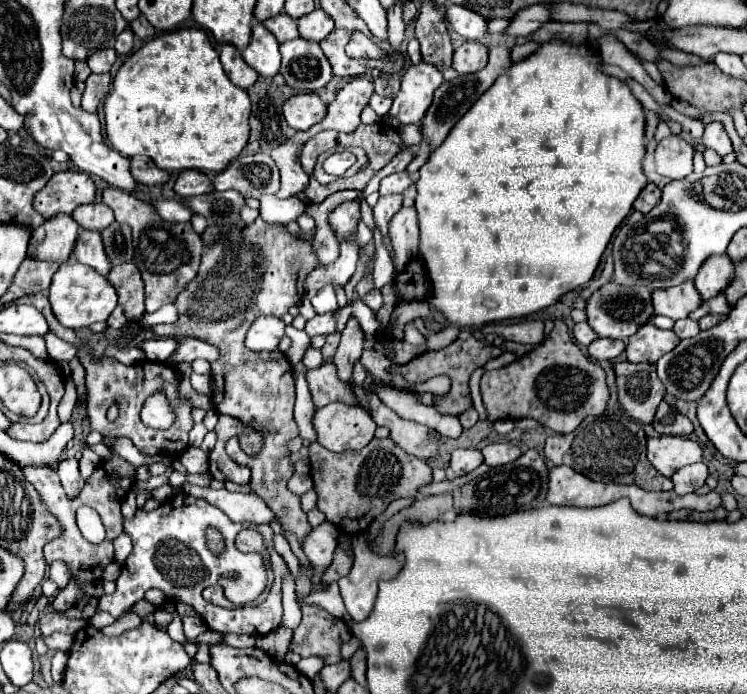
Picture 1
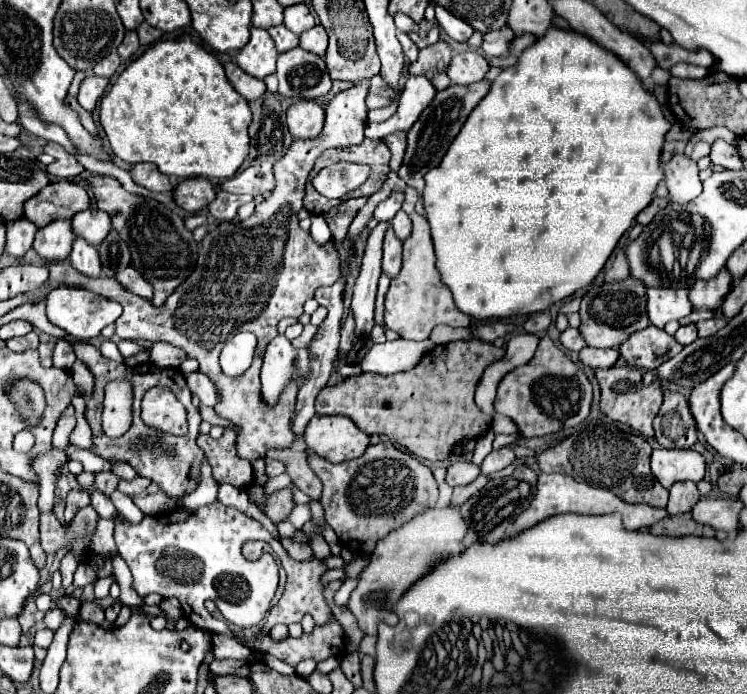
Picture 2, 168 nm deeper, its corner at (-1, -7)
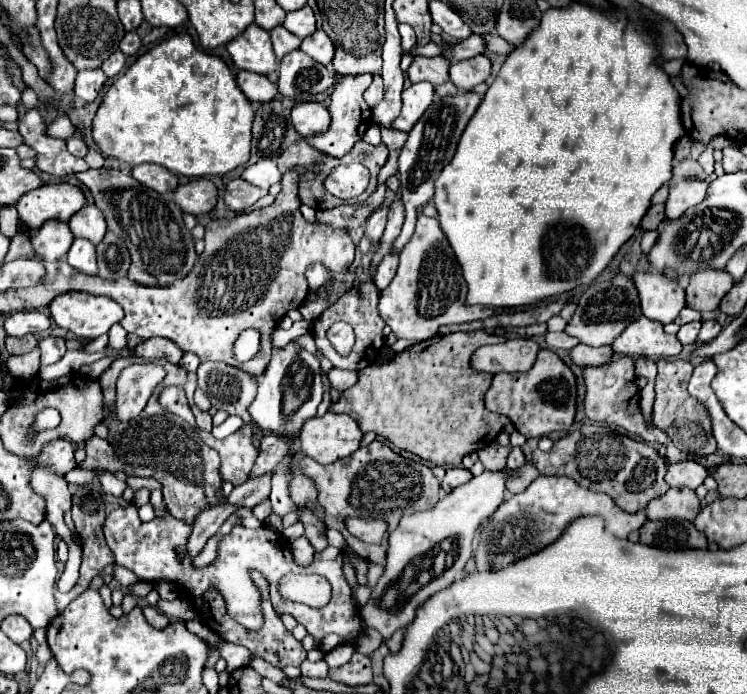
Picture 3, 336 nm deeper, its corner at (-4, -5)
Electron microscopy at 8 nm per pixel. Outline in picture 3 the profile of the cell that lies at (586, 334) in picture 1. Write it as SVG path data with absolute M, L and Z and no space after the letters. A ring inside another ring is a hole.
M562 331L562 333L548 333L548 335L546 335L546 343L548 343L550 349L572 349L572 347L576 347L580 341Z

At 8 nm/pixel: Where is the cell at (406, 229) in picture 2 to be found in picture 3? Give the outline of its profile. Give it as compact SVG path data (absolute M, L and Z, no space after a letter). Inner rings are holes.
M460 91L454 97L436 97L434 103L426 109L426 113L420 117L420 121L414 125L414 129L408 133L408 141L400 153L400 191L402 191L402 201L406 207L406 219L402 225L402 233L394 241L394 251L400 251L408 239L414 233L414 223L416 223L416 213L418 207L426 205L426 201L432 199L434 195L434 179L440 175L444 165L448 165L454 157L456 145L460 141L460 135L474 115L474 111L480 105L480 95L474 91Z

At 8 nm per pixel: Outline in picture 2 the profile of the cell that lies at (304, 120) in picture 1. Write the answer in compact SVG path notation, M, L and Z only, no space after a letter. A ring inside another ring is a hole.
M299 101L287 109L287 127L297 139L313 139L321 133L325 109L315 101Z

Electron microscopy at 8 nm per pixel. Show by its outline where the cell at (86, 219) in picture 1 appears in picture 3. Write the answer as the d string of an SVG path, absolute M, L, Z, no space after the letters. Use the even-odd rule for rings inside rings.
M86 205L74 213L68 221L74 237L84 237L90 243L98 245L106 235L106 219L96 205Z

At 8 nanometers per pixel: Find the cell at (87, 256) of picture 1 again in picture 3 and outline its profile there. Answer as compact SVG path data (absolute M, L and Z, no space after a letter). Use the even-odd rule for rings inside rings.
M74 239L68 255L68 263L76 267L76 271L84 271L86 275L96 275L96 247L88 243L88 239Z

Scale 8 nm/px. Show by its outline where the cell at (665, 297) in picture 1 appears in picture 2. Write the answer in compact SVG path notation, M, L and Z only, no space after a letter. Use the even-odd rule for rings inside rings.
M647 289L647 315L655 327L665 327L669 321L677 321L691 313L691 303L687 299L687 289Z

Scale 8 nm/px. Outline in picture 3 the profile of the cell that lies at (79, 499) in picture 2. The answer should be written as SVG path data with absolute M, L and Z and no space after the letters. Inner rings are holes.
M84 485L76 491L76 495L72 497L72 519L74 519L74 525L76 525L76 531L80 533L82 537L82 565L80 565L80 579L78 583L68 591L68 593L56 593L56 607L58 607L58 613L62 613L70 601L74 601L82 591L88 589L90 581L94 575L98 575L106 565L112 565L114 563L114 555L110 551L110 547L106 545L106 539L102 535L102 529L100 525L104 523L106 519L106 513L102 513L102 497L100 493L90 487L90 485Z

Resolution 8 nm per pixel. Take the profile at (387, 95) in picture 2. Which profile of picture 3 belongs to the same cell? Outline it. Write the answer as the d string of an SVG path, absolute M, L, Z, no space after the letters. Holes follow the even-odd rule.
M374 75L372 85L370 85L370 87L366 89L366 93L364 93L364 99L366 99L366 103L368 103L370 107L374 107L376 103L382 101L382 97L384 97L384 93L382 93L382 77L380 77L380 75Z

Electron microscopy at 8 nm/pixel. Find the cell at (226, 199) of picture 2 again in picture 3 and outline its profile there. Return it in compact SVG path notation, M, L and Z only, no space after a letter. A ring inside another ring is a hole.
M234 179L226 185L224 203L230 211L248 211L266 193L268 191L252 187L250 183L244 183L244 179Z

